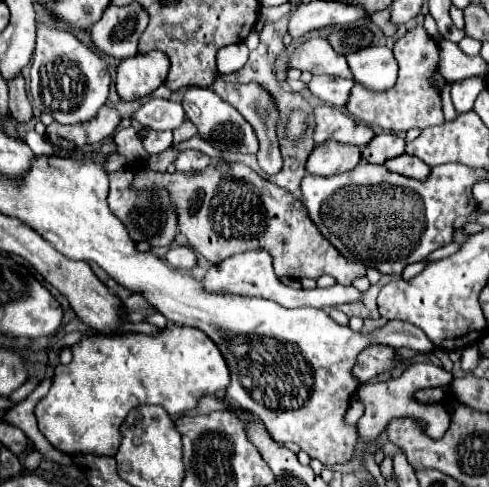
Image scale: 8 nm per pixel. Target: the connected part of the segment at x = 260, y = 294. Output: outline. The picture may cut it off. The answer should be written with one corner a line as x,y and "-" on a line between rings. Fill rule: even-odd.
254,248
254,250
246,250
234,256
228,256
226,260
212,264
210,270
206,272
202,286
206,292
216,292
216,294
234,294
234,296
244,296
244,298
268,298
274,300
276,304
284,306
284,308
304,308
304,306
312,306
312,308
338,308
342,304
348,302
356,302
360,300
362,292
356,290
352,284
350,286
342,286
342,284
334,284
330,288
314,288
314,290
294,290
288,288
286,284
282,284
278,280
278,276
272,270
272,258
264,248

